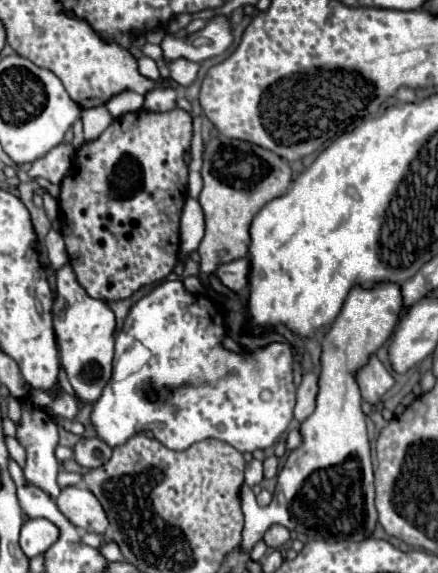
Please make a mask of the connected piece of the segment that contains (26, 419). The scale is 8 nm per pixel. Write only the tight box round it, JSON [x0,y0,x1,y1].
[17,387,79,499]

